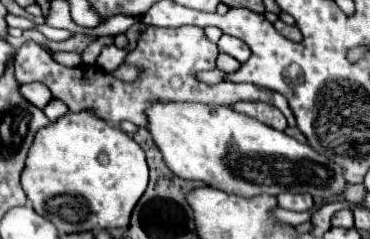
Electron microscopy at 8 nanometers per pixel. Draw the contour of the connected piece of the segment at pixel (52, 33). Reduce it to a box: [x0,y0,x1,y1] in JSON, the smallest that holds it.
[37,24,71,41]

